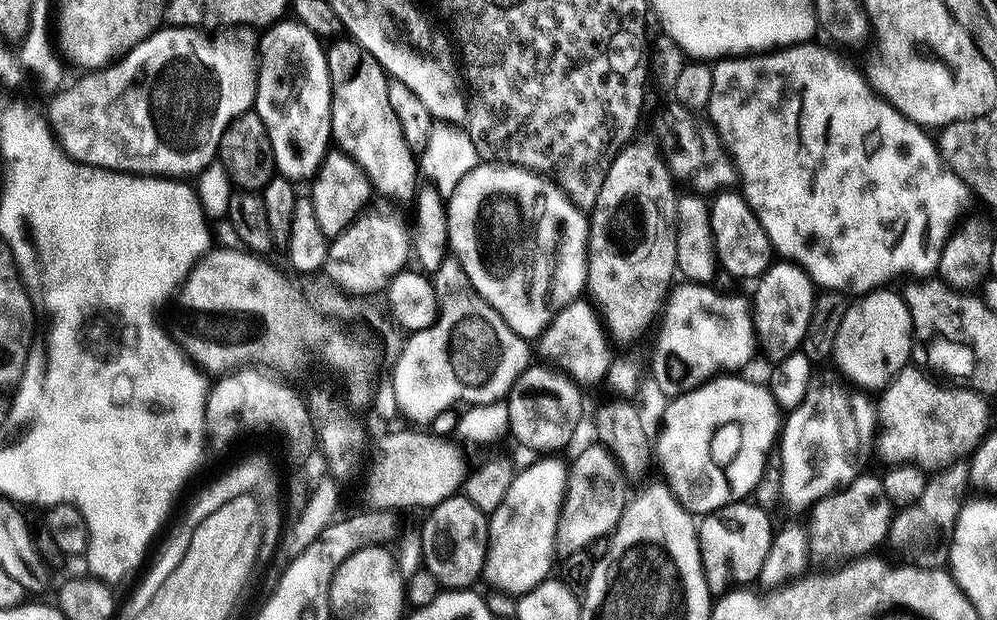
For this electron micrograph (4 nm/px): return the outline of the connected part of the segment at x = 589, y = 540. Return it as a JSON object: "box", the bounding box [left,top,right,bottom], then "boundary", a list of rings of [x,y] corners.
{"box":[556,442,630,558],"boundary":[[[592,442],[589,448],[582,449],[573,458],[572,464],[570,460],[567,470],[566,491],[556,531],[556,554],[560,558],[591,549],[592,543],[600,537],[611,537],[617,522],[622,518],[624,505],[630,499],[630,484],[619,462],[599,442]]]}

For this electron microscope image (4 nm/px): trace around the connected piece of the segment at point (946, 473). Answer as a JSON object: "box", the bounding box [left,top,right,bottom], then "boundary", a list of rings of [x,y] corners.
{"box":[887,463,970,568],"boundary":[[[952,463],[947,468],[940,471],[933,471],[928,476],[926,482],[926,490],[922,490],[918,502],[914,502],[910,506],[899,509],[892,517],[892,524],[888,527],[887,547],[892,547],[892,552],[905,564],[910,564],[914,568],[944,568],[948,563],[948,547],[952,541],[952,531],[954,530],[954,522],[960,513],[960,505],[966,499],[966,493],[970,488],[970,477],[968,475],[967,463]]]}

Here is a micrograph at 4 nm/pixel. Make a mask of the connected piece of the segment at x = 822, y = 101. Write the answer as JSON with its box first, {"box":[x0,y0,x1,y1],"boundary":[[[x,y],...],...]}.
{"box":[706,42,970,297],"boundary":[[[817,42],[794,44],[790,48],[781,48],[771,54],[749,54],[733,56],[715,61],[714,90],[710,90],[710,102],[706,109],[710,121],[724,148],[736,166],[738,188],[744,201],[754,210],[758,222],[766,230],[766,238],[770,238],[772,251],[777,257],[794,263],[802,268],[812,279],[812,283],[824,290],[843,292],[853,297],[863,296],[866,292],[883,289],[891,280],[899,276],[904,278],[928,278],[940,267],[942,250],[949,236],[961,223],[960,215],[968,208],[970,193],[966,185],[952,173],[940,159],[937,141],[932,140],[927,131],[906,118],[890,102],[886,102],[868,84],[868,78],[859,67],[851,68],[840,56],[835,56],[828,48]]]}

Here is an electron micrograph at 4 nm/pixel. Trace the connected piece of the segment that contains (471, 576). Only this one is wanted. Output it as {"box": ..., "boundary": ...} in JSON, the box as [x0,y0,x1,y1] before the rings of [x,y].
{"box":[418,494,488,590],"boundary":[[[455,494],[438,502],[431,507],[424,520],[424,525],[418,528],[418,535],[421,542],[422,564],[438,578],[441,589],[444,590],[468,590],[473,587],[472,584],[478,581],[484,574],[484,563],[486,562],[486,550],[488,549],[488,516],[474,506],[462,494]]]}

